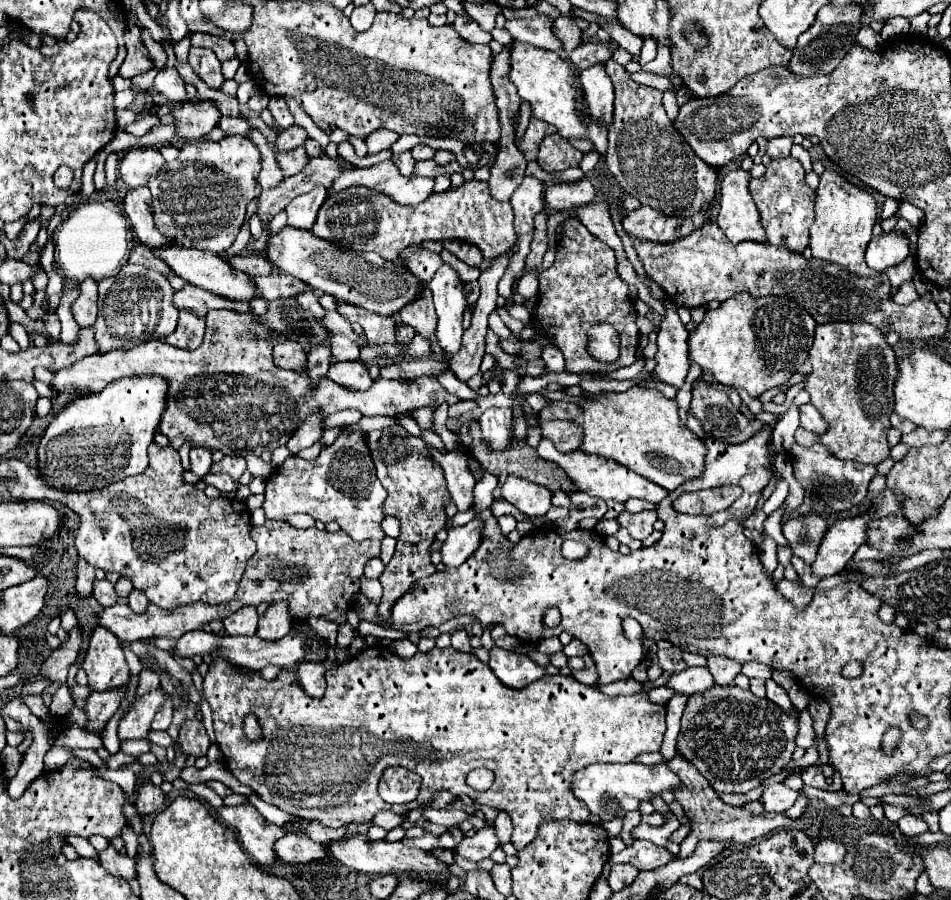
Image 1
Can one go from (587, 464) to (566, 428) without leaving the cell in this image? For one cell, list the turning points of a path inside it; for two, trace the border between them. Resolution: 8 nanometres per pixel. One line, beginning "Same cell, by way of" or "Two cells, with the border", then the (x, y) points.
Two cells, with the border (542, 437), (550, 439), (555, 444), (555, 447), (559, 451), (561, 451), (561, 453), (567, 454), (568, 452), (575, 452), (580, 450)

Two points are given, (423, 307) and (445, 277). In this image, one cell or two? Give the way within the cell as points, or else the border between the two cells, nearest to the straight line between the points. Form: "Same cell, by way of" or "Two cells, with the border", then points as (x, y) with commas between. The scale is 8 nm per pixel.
Two cells, with the border (427, 284), (431, 290), (432, 300), (438, 315), (436, 338), (441, 348), (441, 354)

